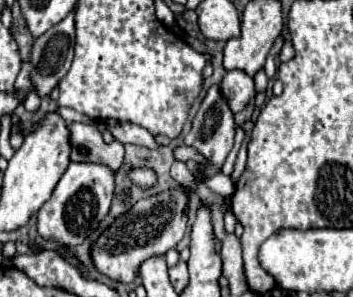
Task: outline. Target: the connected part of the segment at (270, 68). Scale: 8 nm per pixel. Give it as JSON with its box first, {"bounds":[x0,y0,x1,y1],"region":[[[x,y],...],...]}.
{"bounds":[264,35,284,79],"region":[[[280,35],[280,39],[278,41],[274,42],[274,45],[272,46],[272,49],[269,51],[268,57],[265,62],[264,71],[269,79],[274,78],[277,67],[275,64],[275,57],[279,53],[282,45],[284,42],[284,37]]]}

